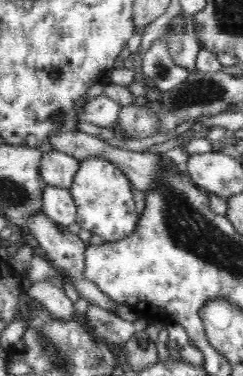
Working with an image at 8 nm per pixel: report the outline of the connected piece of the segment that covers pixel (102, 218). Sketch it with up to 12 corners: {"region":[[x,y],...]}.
{"region":[[82,160],[69,187],[78,225],[106,241],[139,220],[130,178]]}

